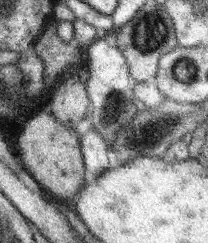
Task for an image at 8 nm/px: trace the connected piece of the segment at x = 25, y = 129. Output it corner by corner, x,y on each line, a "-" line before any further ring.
42,106
28,116
18,134
18,157
33,180
37,181
45,192
56,199
72,198
84,184
84,162
80,154
80,143
76,128
67,126
54,117
51,109

